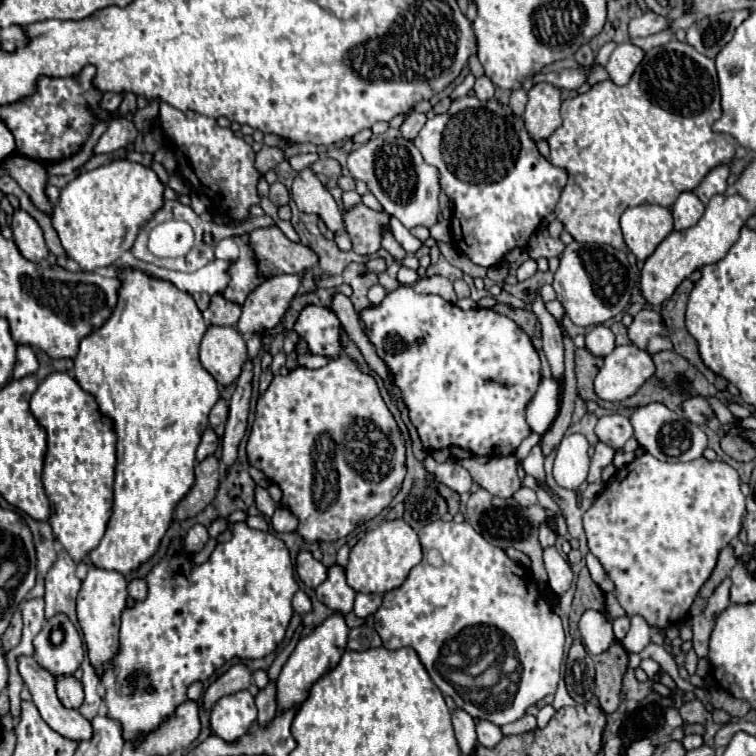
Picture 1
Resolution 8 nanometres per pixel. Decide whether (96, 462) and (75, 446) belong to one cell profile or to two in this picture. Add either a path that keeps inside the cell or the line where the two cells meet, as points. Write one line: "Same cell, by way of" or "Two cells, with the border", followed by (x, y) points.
Same cell, by way of (87, 454)

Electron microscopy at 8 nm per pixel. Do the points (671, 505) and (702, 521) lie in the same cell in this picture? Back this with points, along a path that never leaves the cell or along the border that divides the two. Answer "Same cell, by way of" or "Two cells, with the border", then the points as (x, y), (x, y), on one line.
Same cell, by way of (686, 515)

